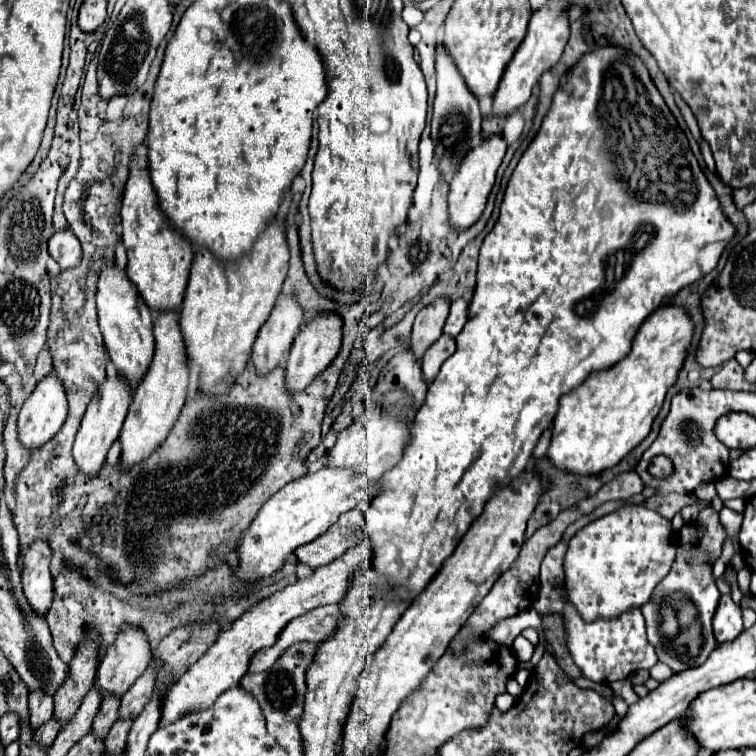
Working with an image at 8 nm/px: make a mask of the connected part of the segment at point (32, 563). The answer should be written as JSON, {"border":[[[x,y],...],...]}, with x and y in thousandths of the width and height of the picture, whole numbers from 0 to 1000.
{"border":[[[46,716],[30,739],[30,784],[46,813],[60,816],[70,795],[70,766],[65,758],[67,726],[60,716]]]}

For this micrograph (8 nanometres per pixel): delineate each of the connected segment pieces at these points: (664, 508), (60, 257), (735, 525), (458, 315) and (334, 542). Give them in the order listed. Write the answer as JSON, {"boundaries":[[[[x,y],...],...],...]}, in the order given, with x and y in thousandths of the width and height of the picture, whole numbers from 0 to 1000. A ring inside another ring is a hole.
{"boundaries":[[[[914,652],[914,655],[882,655],[882,657],[872,657],[872,655],[864,655],[858,657],[853,665],[848,665],[851,671],[856,673],[864,673],[869,676],[872,681],[882,684],[882,687],[890,687],[896,679],[898,679],[898,671],[903,668],[914,668],[914,663],[922,663],[922,657]]],[[[78,306],[65,319],[65,337],[75,345],[78,356],[86,358],[86,356],[97,356],[107,348],[110,329],[107,329],[104,316],[97,308]]],[[[956,671],[951,684],[954,684],[954,694],[959,694],[962,710],[970,710],[970,708],[978,705],[978,694],[980,694],[980,687],[983,687],[980,679],[975,679],[975,676],[964,673],[964,671]]],[[[604,396],[597,401],[597,409],[594,409],[594,419],[589,425],[589,433],[586,433],[586,440],[594,443],[594,446],[604,446],[618,425],[618,406],[620,406],[620,398],[618,396]]],[[[440,694],[422,716],[414,716],[411,721],[398,721],[390,726],[390,734],[398,745],[406,745],[409,750],[422,750],[443,742],[451,737],[462,724],[470,724],[478,716],[478,708],[472,702],[467,705],[454,705],[448,694]]]]}

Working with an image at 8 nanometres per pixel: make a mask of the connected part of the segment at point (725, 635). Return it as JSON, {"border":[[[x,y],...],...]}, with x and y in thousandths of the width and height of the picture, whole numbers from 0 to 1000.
{"border":[[[954,787],[954,795],[943,816],[943,835],[946,835],[946,845],[951,853],[959,848],[975,845],[983,835],[980,803],[964,787]]]}

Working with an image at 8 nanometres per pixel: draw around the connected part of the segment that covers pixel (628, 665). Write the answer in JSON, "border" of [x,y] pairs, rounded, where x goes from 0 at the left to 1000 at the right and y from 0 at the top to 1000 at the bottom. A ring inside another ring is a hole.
{"border":[[[750,798],[745,813],[750,821],[750,837],[753,837],[750,853],[753,853],[755,869],[776,898],[803,906],[816,898],[829,898],[829,893],[835,893],[837,888],[861,885],[869,877],[866,861],[861,858],[853,843],[853,821],[845,806],[840,806],[840,811],[827,811],[813,821],[771,824],[771,819]]]}

